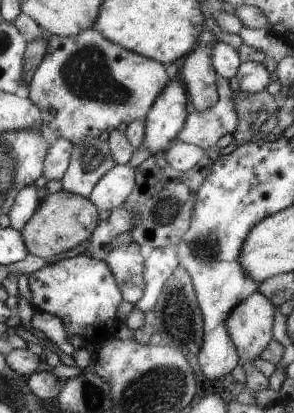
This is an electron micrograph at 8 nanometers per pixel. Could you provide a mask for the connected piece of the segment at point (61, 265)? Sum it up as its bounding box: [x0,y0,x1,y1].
[27,255,123,345]

